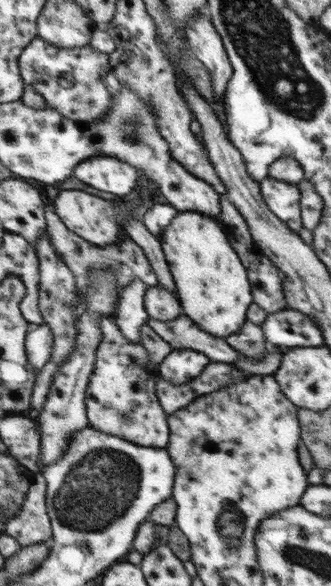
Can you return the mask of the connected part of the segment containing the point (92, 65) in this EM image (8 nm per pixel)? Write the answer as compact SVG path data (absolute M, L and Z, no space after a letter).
M39 36L21 56L21 71L27 86L40 92L53 109L61 111L64 119L75 123L93 125L103 119L111 109L112 94L105 86L104 77L111 72L109 54L83 46L73 49L59 47Z

